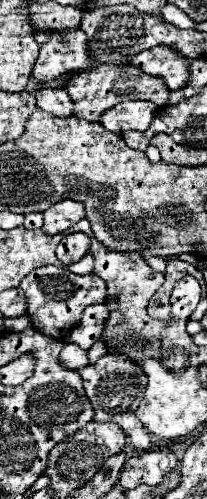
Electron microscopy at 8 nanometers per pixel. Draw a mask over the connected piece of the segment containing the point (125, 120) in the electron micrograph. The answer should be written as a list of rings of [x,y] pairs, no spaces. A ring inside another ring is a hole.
[[[141,100],[135,102],[119,102],[117,106],[105,110],[99,118],[99,122],[115,134],[123,134],[127,130],[145,130],[149,128],[153,116],[159,108],[153,108],[153,104],[145,104]]]

